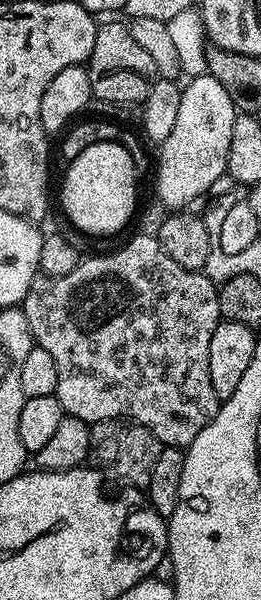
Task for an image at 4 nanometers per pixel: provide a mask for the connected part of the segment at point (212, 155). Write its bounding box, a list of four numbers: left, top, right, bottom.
[155,75,237,209]

